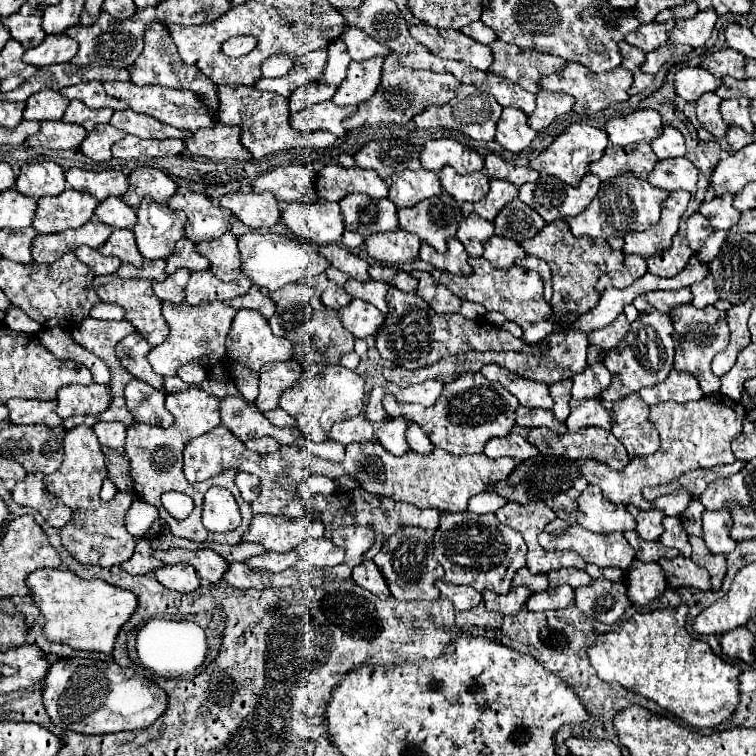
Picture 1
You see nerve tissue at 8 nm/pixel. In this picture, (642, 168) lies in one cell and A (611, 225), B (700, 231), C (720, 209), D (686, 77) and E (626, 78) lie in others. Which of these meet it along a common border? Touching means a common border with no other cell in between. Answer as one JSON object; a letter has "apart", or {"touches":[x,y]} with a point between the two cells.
{"A":{"touches":[625,174]},"B":"apart","C":"apart","D":"apart","E":"apart"}

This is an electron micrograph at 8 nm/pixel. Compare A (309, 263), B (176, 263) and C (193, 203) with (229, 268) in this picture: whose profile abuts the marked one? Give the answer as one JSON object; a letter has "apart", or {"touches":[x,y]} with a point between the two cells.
{"A":{"touches":[239,256]},"B":{"touches":[202,255]},"C":{"touches":[213,238]}}

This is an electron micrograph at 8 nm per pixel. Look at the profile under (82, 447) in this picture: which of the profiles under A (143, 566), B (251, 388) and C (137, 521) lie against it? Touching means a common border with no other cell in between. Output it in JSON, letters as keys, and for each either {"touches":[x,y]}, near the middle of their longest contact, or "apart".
{"A":{"touches":[132,553]},"B":"apart","C":{"touches":[124,520]}}

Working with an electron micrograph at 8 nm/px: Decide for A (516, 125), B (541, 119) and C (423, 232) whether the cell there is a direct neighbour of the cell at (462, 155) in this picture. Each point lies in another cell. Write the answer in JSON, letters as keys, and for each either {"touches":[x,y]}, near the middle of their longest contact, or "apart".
{"A":"apart","B":"apart","C":"apart"}

